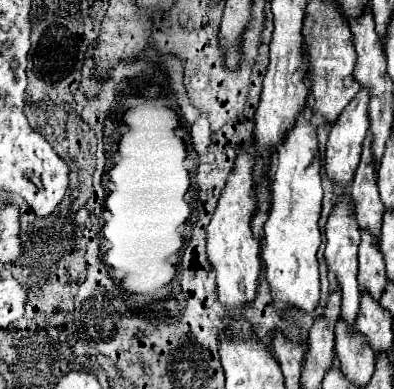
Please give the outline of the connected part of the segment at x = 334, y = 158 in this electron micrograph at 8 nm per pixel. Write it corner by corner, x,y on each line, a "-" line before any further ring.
362,88
346,106
346,110
342,110
342,114
338,116
338,120
332,124
330,130
330,140
328,140
328,148
326,148
326,172
332,178
336,190
346,188
350,184
350,178
354,176
354,170
358,168
360,162
360,154
362,154
362,140
368,132
368,102
370,102
370,92
366,88

